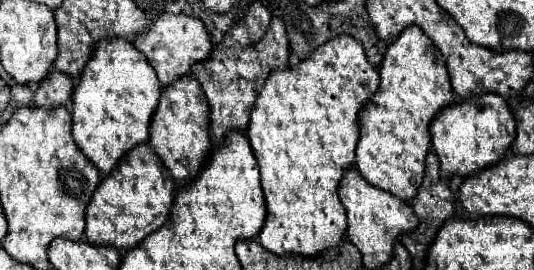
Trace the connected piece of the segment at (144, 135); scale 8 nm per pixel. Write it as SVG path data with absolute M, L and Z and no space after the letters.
M125 39L99 41L87 61L73 99L73 139L83 155L103 173L109 175L125 153L139 143L149 141L151 117L157 109L161 83L141 51Z

